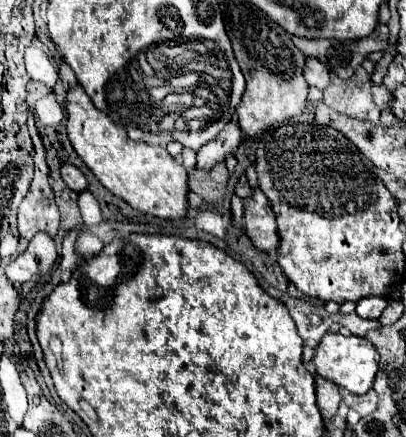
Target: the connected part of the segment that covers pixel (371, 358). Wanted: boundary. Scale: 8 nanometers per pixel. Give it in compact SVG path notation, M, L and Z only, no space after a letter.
M325 333L325 337L321 339L321 343L315 349L313 355L313 363L315 363L315 371L333 381L337 387L347 389L355 395L363 395L371 389L375 373L379 369L379 353L375 351L375 347L363 339L363 337L355 337L355 335L341 335L341 333Z

